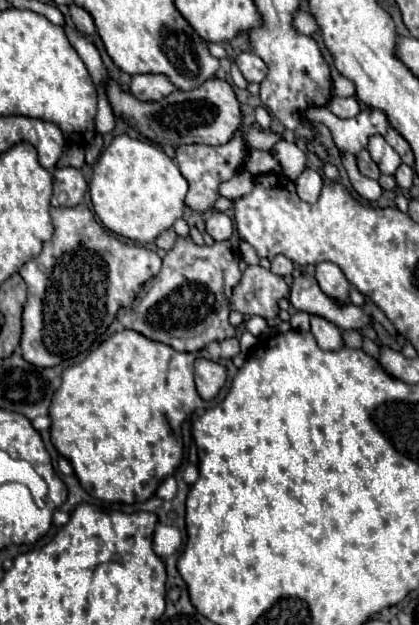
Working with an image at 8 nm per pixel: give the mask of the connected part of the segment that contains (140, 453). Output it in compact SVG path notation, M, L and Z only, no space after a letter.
M123 330L109 336L81 364L63 370L63 384L53 394L49 408L51 442L59 454L71 462L83 490L105 502L145 502L155 494L161 480L177 470L183 456L183 446L171 432L171 426L165 420L165 412L169 408L205 410L221 400L215 398L205 402L195 392L193 364L203 354L207 352L177 352L161 342L149 342L149 338L137 334L135 330Z

